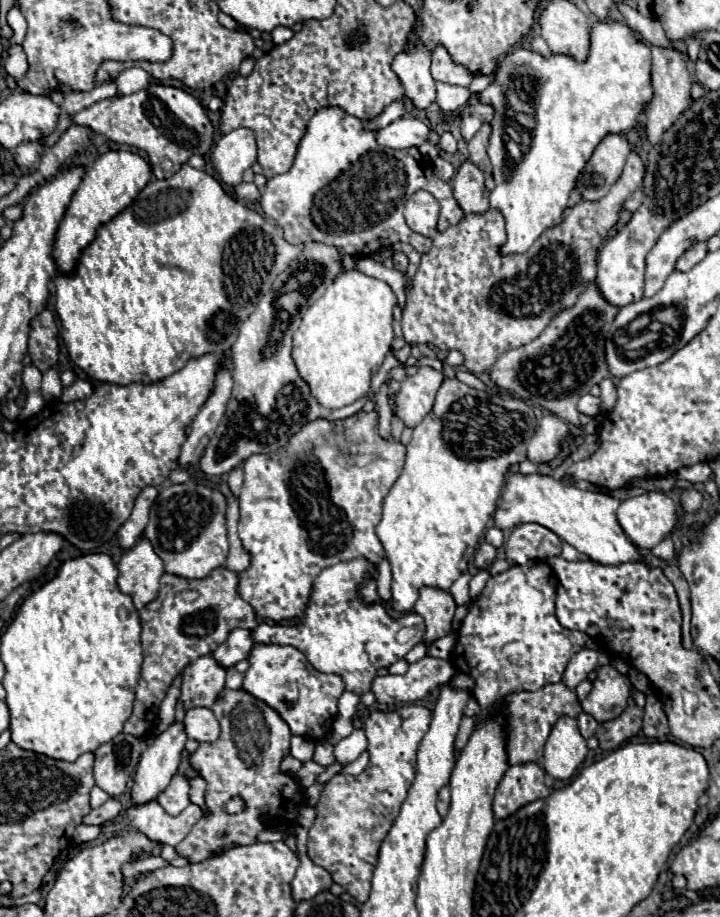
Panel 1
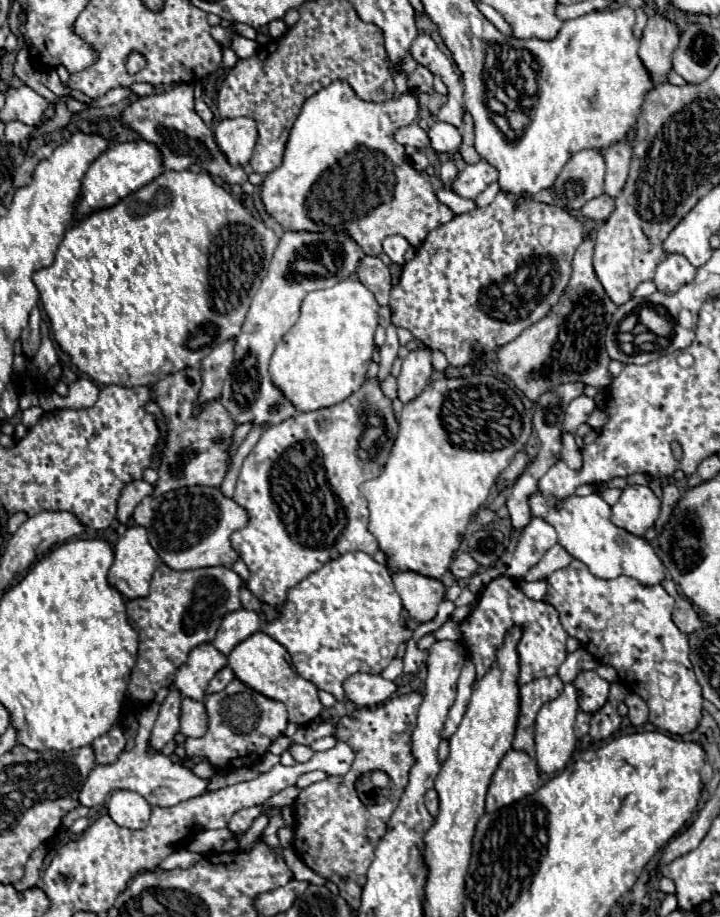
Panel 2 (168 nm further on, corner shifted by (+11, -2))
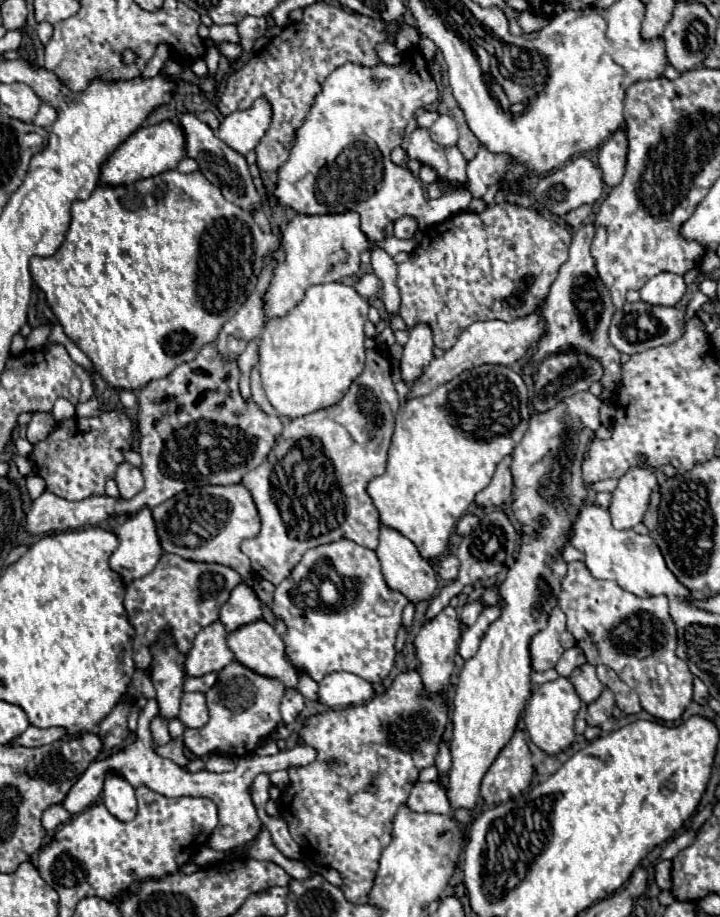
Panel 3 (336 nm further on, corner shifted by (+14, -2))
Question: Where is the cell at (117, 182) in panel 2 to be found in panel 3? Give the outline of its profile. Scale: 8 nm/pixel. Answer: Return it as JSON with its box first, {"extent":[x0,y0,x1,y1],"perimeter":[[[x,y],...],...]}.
{"extent":[100,121,184,187],"perimeter":[[[162,121],[158,125],[144,125],[134,131],[102,165],[100,183],[108,187],[130,185],[138,179],[148,179],[164,171],[176,169],[178,161],[184,157],[184,133],[172,121]]]}

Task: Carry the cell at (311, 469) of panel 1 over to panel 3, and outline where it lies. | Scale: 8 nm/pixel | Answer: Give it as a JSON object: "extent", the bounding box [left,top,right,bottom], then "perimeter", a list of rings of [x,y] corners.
{"extent":[240,349,400,585],"perimeter":[[[374,349],[366,351],[366,367],[362,375],[352,381],[342,401],[332,407],[318,409],[310,415],[284,421],[284,429],[276,435],[274,447],[268,457],[256,469],[248,471],[240,481],[250,491],[262,521],[260,533],[254,539],[242,541],[240,547],[248,555],[256,579],[266,579],[272,585],[278,585],[282,583],[282,579],[290,577],[290,571],[300,563],[302,555],[310,551],[310,547],[334,543],[338,539],[350,539],[370,549],[378,547],[378,511],[374,509],[366,493],[366,485],[372,477],[382,475],[386,469],[386,455],[394,433],[394,417],[398,409],[400,403],[394,391],[394,383],[390,379],[388,353],[382,349]]]}

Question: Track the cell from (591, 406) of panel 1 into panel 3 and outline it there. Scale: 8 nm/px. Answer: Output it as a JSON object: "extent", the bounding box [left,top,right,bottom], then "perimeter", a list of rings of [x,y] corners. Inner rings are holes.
{"extent":[444,391,602,811],"perimeter":[[[580,391],[568,399],[564,399],[560,405],[550,409],[548,413],[534,415],[530,419],[530,427],[524,435],[524,439],[516,445],[512,451],[512,475],[514,475],[514,503],[512,513],[522,523],[522,545],[520,553],[516,557],[516,565],[508,571],[506,579],[500,583],[498,593],[504,601],[502,617],[486,629],[480,641],[478,653],[464,663],[460,681],[456,685],[456,697],[454,697],[454,715],[452,715],[452,741],[450,741],[450,753],[452,753],[452,767],[448,771],[448,783],[444,785],[450,807],[454,811],[458,809],[474,809],[480,801],[480,783],[502,747],[510,741],[510,737],[516,731],[518,717],[530,699],[530,673],[532,673],[532,661],[528,643],[530,639],[546,627],[548,613],[556,605],[558,591],[560,591],[560,579],[566,575],[566,563],[560,557],[560,547],[568,543],[568,531],[580,511],[580,507],[586,501],[586,487],[582,481],[582,459],[588,451],[588,443],[594,437],[594,431],[600,427],[598,409],[602,401],[594,397],[590,391]],[[546,515],[548,523],[546,527],[538,525],[538,517]]]}

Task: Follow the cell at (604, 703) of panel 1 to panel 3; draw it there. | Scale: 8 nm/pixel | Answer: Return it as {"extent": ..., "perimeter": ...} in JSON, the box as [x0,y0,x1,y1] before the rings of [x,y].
{"extent":[570,665,602,705],"perimeter":[[[582,665],[582,667],[578,667],[572,675],[570,675],[570,681],[572,681],[572,685],[574,685],[574,689],[576,689],[576,693],[578,693],[578,697],[586,703],[586,705],[590,705],[594,699],[598,699],[598,695],[602,693],[602,683],[598,681],[598,677],[596,677],[596,669],[594,669],[594,665]]]}

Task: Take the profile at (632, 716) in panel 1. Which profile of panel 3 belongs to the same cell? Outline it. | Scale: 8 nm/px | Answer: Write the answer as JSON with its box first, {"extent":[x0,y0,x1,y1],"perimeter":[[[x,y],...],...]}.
{"extent":[586,689,614,727],"perimeter":[[[604,689],[602,695],[588,705],[586,723],[590,727],[602,727],[612,717],[612,709],[614,709],[614,693],[610,689]]]}

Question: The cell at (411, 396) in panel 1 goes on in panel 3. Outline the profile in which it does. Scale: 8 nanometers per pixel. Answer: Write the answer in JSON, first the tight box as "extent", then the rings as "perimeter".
{"extent":[400,325,432,383],"perimeter":[[[416,325],[410,331],[410,339],[404,345],[404,355],[400,359],[400,371],[404,383],[414,383],[422,371],[428,367],[432,357],[432,331],[428,325]]]}

